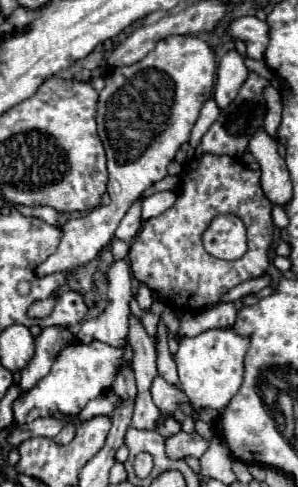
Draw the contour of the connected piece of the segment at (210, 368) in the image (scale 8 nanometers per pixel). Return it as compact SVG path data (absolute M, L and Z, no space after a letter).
M210 329L196 337L184 337L176 353L180 389L186 393L190 405L200 409L224 409L238 393L244 375L244 355L248 339L238 337L232 329Z

